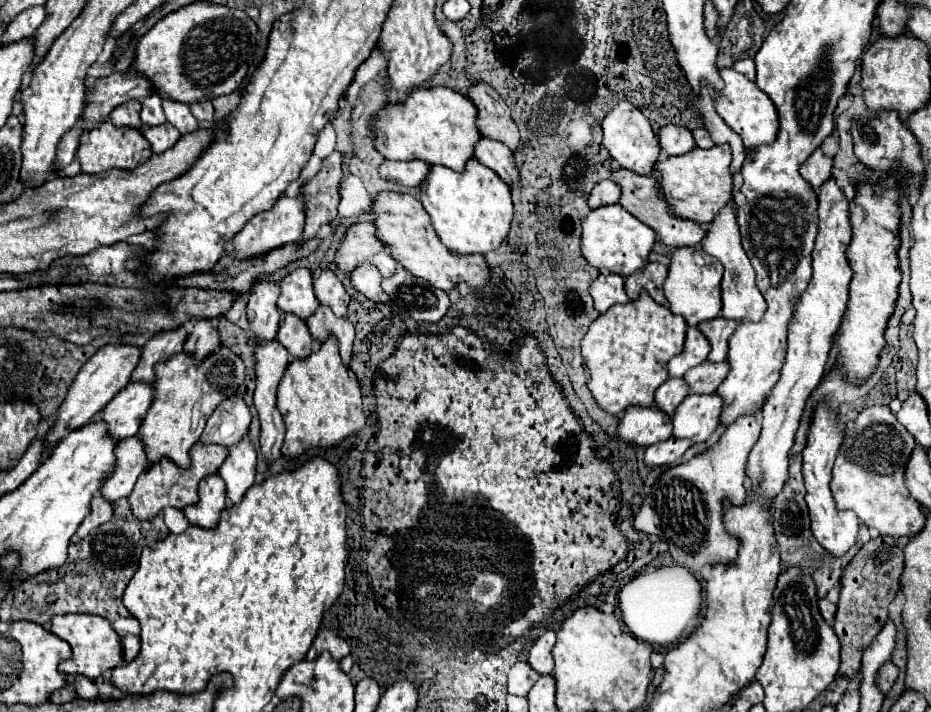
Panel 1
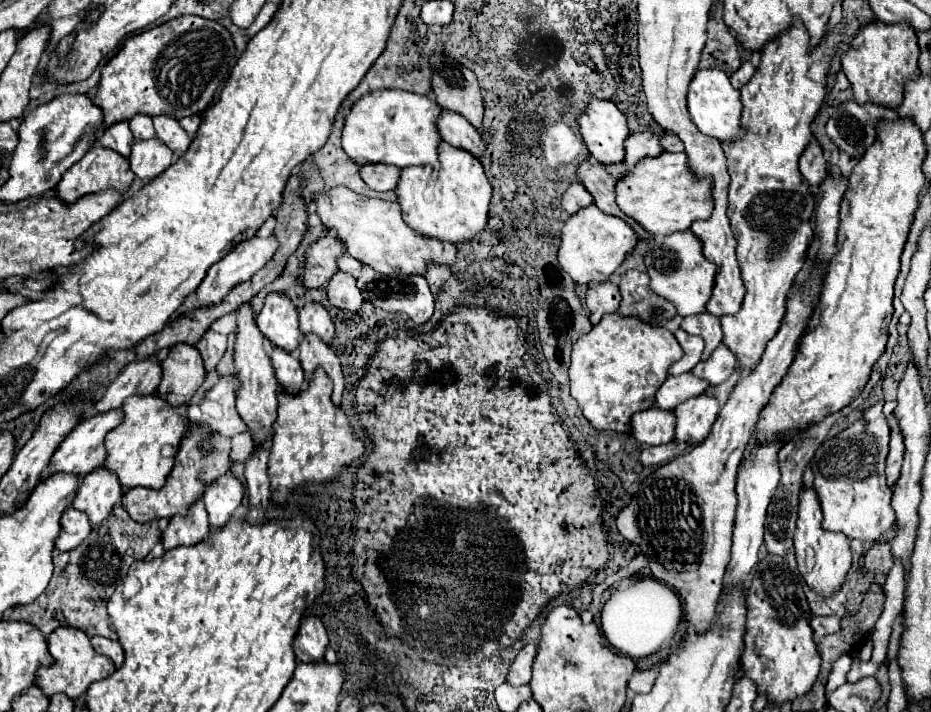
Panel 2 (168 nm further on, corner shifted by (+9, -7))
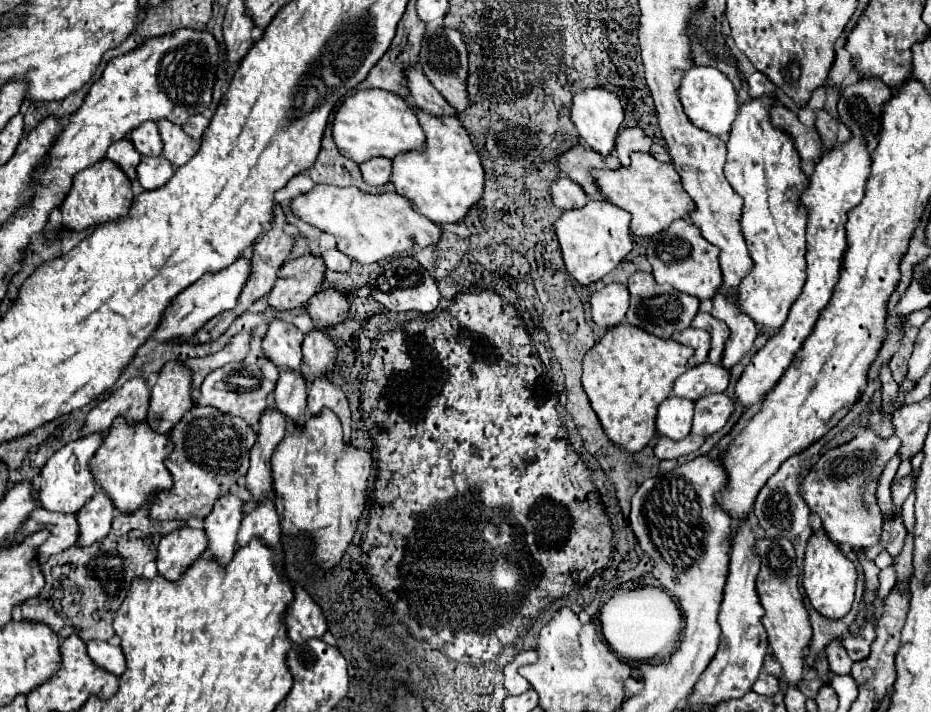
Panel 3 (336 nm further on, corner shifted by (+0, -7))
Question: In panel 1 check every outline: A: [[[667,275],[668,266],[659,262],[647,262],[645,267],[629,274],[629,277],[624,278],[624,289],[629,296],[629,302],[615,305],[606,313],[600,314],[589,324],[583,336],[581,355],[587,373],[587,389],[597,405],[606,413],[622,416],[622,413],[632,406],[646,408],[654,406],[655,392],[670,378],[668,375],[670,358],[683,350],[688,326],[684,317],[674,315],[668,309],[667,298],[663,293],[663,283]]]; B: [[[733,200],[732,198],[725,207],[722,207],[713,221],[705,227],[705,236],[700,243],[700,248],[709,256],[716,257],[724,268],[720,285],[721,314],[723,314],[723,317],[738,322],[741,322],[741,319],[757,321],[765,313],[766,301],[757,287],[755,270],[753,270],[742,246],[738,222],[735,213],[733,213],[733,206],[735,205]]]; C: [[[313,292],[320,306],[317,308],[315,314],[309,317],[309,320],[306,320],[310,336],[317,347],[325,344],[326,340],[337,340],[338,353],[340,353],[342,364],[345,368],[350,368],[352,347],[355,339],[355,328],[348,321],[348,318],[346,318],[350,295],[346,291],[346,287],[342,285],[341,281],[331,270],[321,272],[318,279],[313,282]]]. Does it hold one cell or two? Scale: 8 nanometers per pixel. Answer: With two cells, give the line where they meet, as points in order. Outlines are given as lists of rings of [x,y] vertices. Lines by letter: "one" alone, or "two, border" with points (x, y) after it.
A: two, border (630, 300), (636, 298), (643, 290), (653, 300), (667, 307)
B: one
C: two, border (320, 305), (325, 305), (336, 316), (345, 318)

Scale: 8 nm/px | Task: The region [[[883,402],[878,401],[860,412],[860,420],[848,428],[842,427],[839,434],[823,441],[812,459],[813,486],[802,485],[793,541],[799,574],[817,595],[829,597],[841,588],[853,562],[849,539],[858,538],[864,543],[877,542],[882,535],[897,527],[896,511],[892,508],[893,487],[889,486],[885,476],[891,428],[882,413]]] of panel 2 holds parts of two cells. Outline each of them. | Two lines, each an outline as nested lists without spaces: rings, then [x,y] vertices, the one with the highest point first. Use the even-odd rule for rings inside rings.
[[[878,401],[867,410],[860,412],[860,420],[856,420],[848,428],[833,438],[825,439],[813,457],[813,488],[816,489],[823,512],[822,526],[826,531],[841,532],[849,539],[858,538],[864,543],[877,542],[882,535],[897,527],[896,511],[892,508],[893,487],[889,486],[885,476],[886,461],[890,449],[891,428],[882,413],[883,402]]]
[[[802,485],[799,495],[799,512],[794,533],[797,569],[809,588],[817,595],[833,595],[839,591],[845,581],[846,573],[852,566],[852,554],[849,538],[841,532],[824,530],[822,526],[823,512],[816,489],[813,486]]]

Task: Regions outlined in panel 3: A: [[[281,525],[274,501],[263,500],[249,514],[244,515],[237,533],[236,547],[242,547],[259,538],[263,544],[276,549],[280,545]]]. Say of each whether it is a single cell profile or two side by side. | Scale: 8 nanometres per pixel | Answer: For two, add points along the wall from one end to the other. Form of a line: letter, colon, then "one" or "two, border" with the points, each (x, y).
A: one

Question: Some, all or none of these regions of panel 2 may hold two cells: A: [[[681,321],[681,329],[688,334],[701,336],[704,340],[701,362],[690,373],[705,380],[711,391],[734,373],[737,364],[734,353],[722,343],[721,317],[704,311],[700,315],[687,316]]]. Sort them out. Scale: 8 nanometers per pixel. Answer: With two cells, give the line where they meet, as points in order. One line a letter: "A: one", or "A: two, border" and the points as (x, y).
A: two, border (723, 343), (706, 359), (701, 361)

